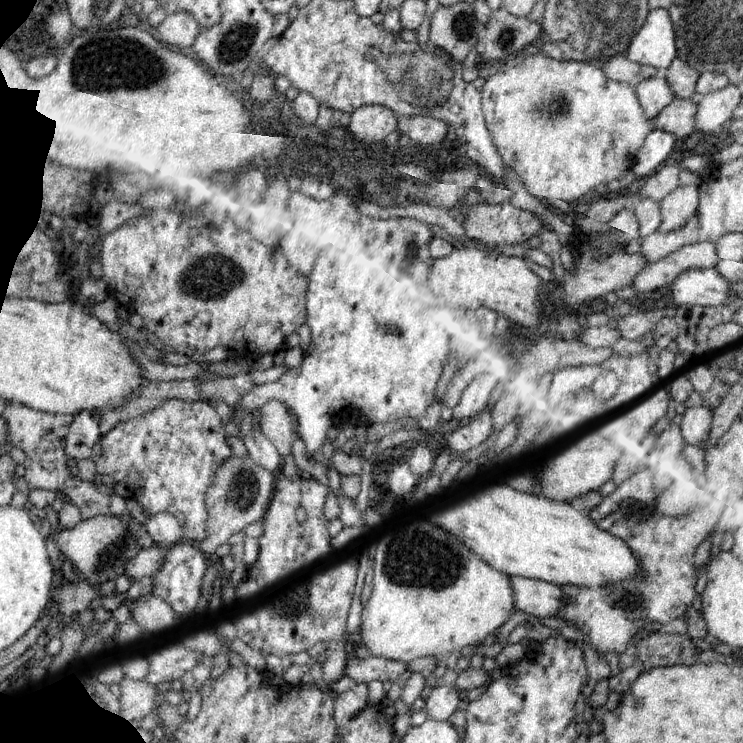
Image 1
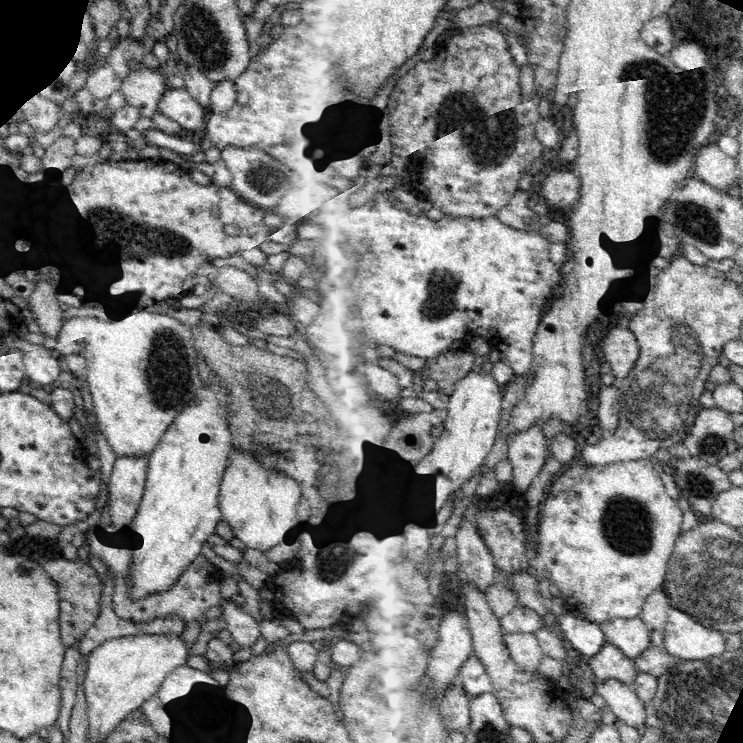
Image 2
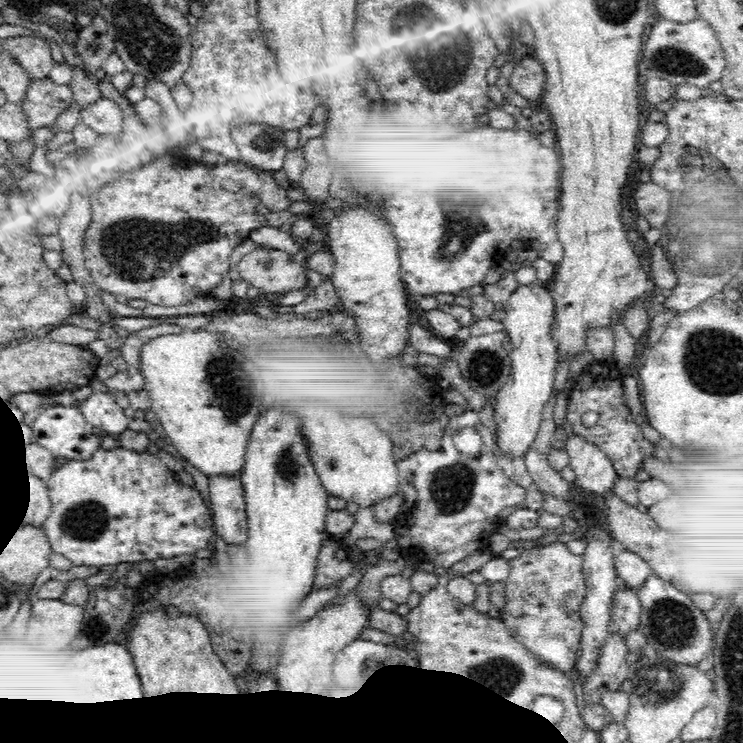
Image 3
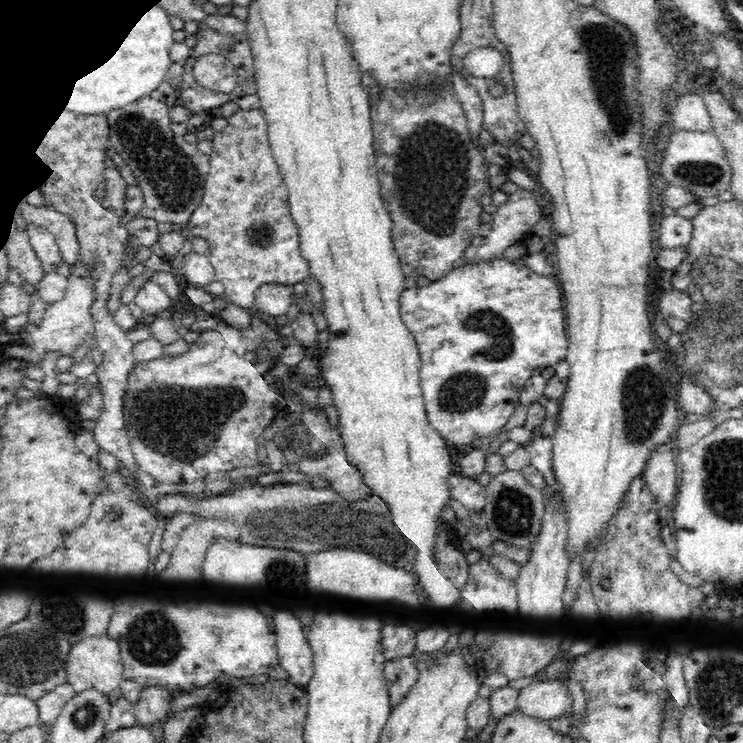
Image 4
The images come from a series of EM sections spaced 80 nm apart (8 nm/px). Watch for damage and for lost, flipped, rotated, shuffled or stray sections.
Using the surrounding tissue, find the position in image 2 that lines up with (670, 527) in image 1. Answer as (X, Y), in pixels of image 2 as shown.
(202, 605)

